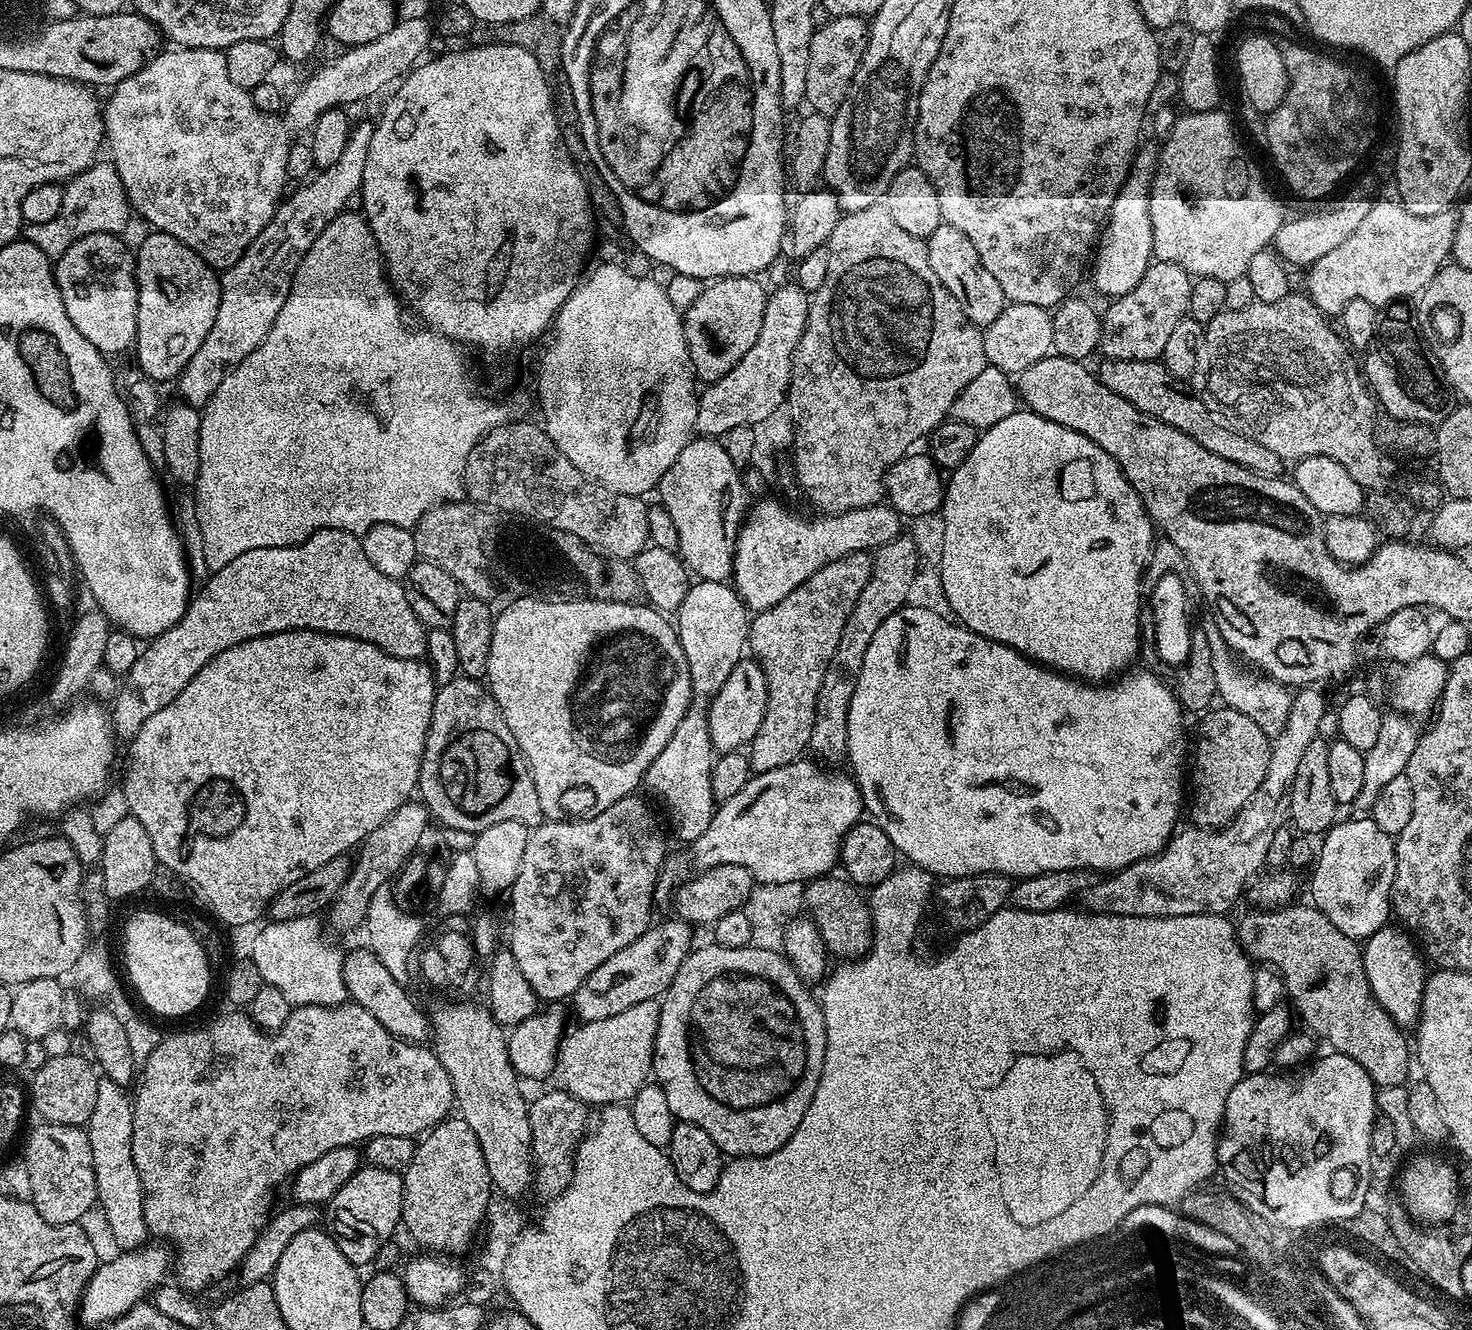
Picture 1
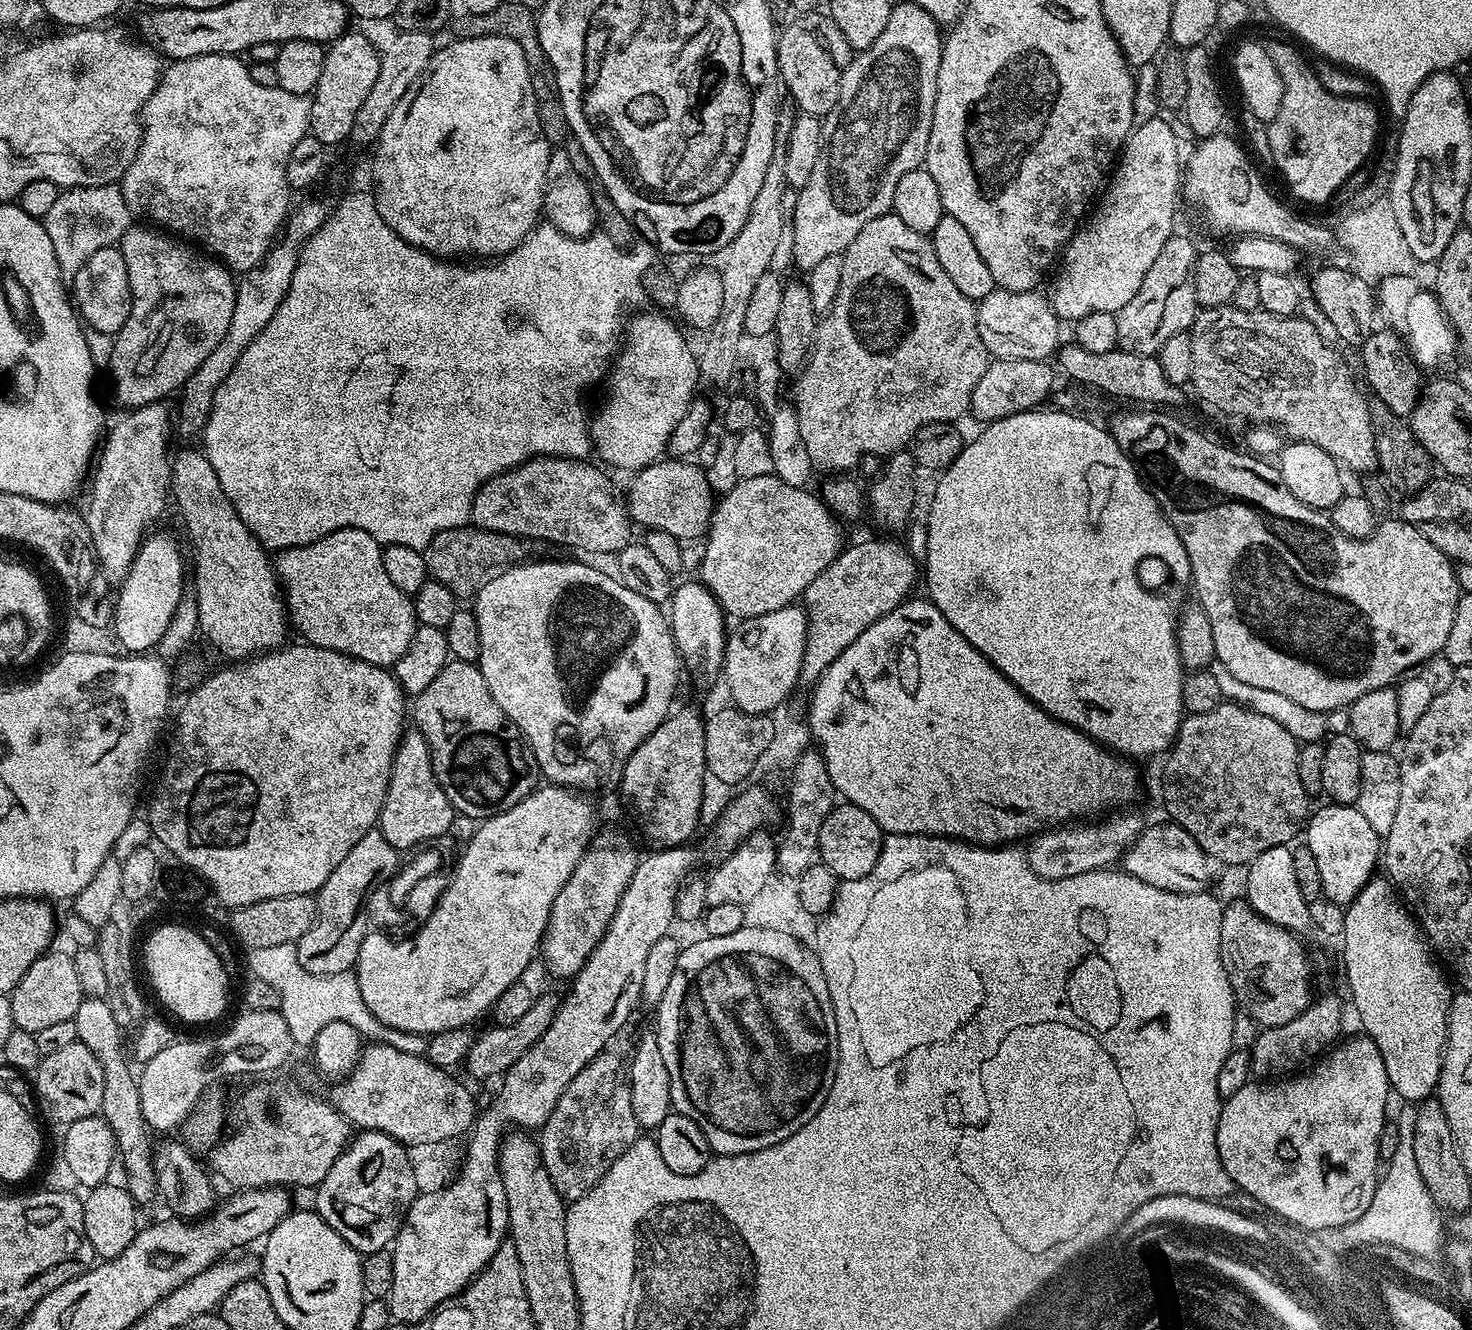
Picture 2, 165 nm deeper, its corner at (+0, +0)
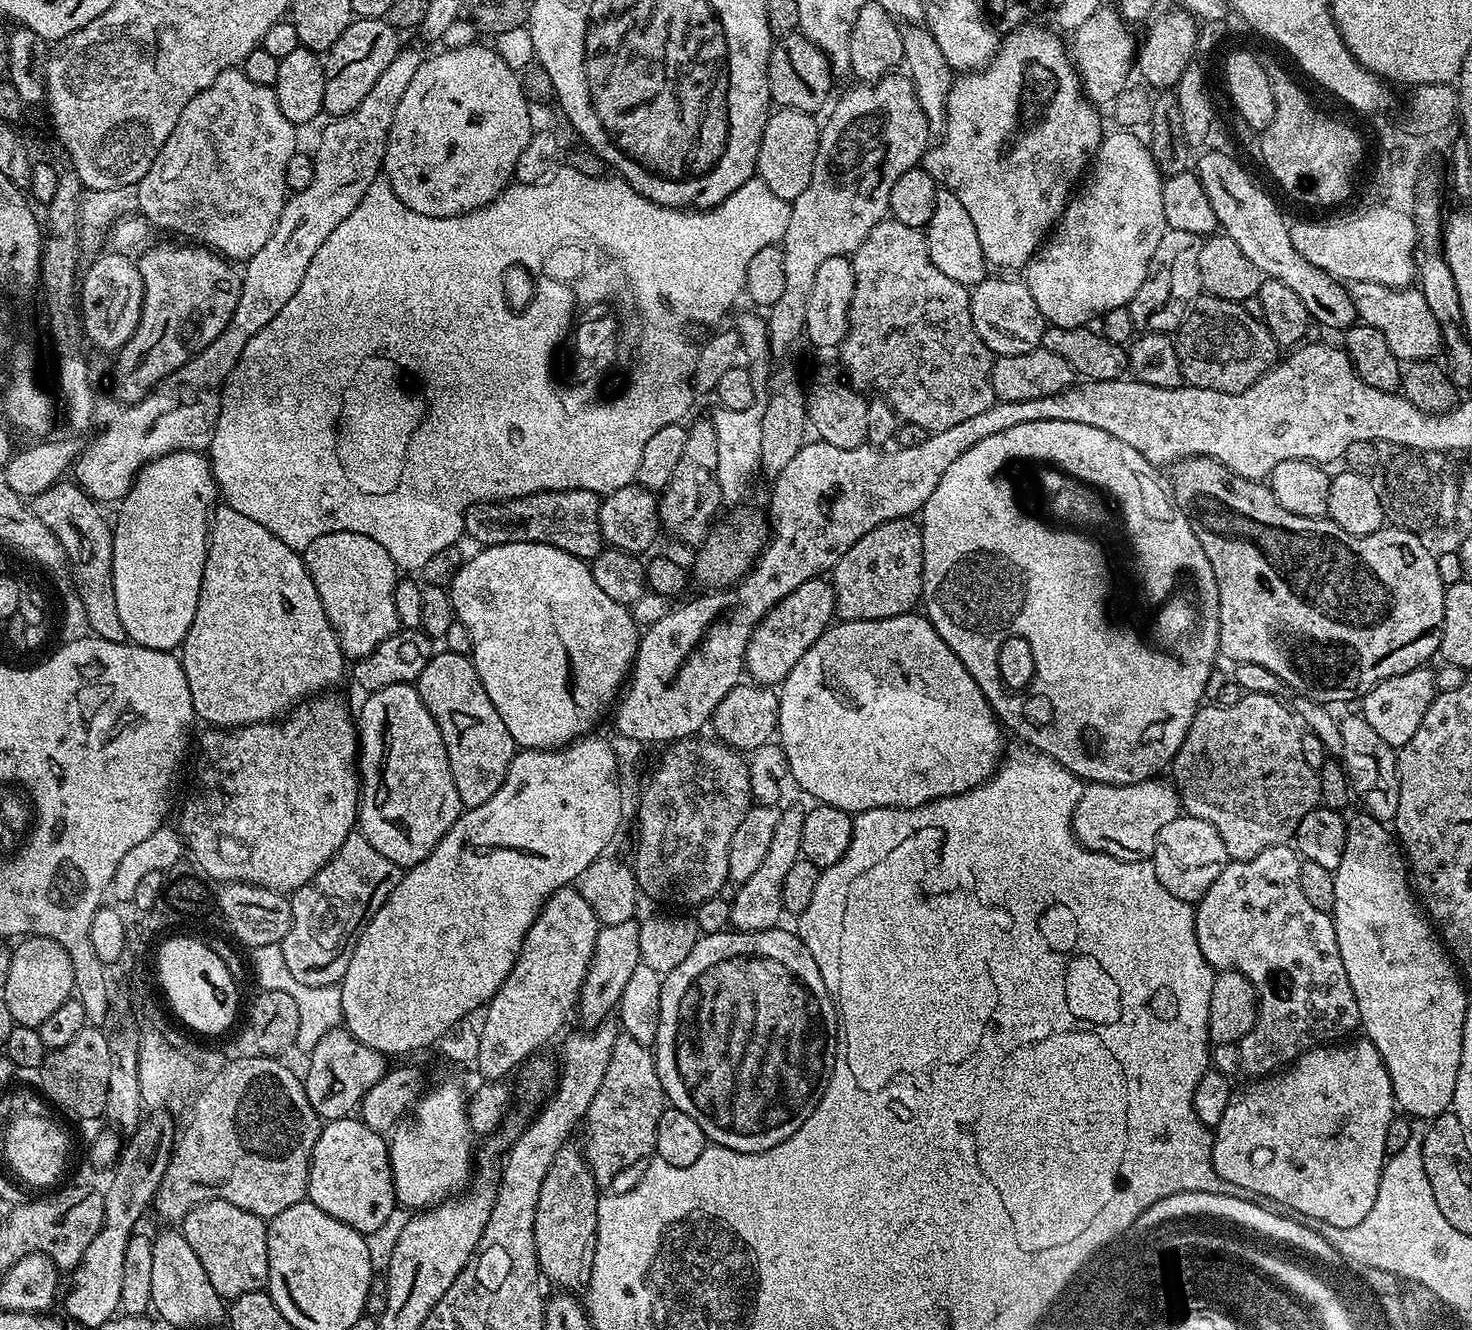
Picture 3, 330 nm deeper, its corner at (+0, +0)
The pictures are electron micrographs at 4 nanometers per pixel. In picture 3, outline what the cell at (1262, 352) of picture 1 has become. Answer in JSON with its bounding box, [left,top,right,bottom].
[1172,294,1278,392]

